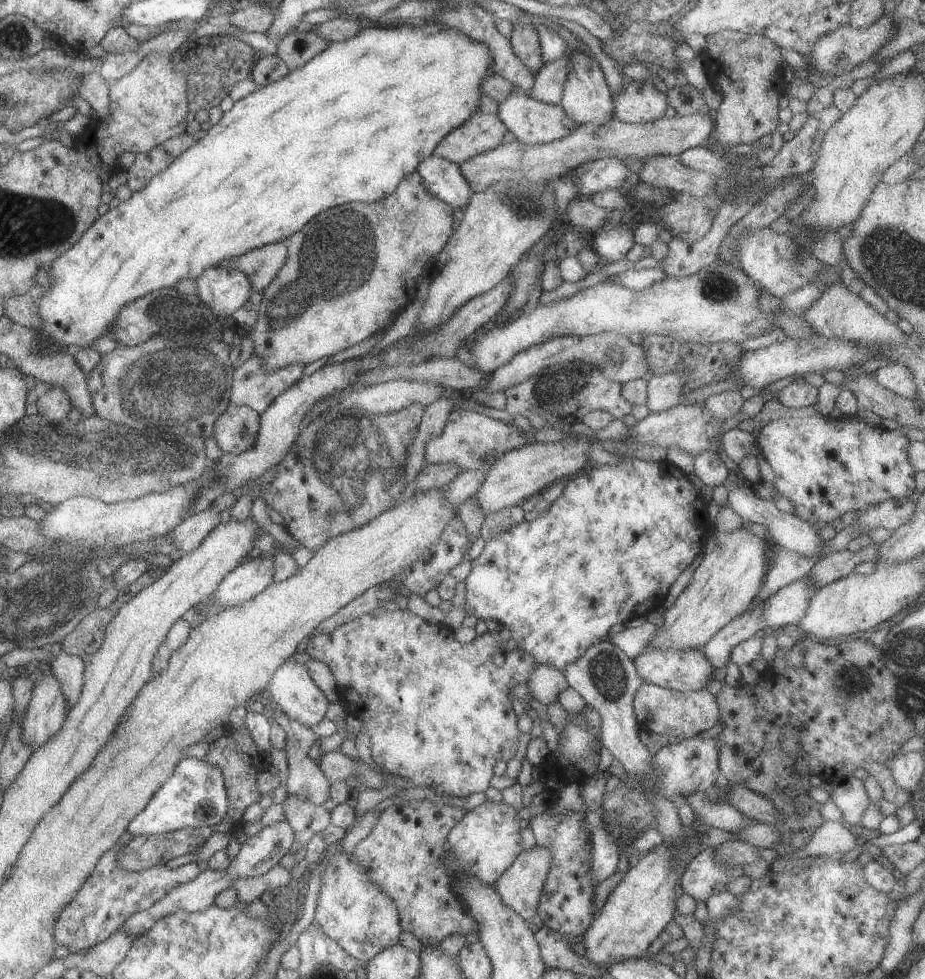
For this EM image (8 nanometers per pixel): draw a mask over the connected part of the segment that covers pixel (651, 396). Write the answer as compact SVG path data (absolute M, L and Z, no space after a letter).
M665 372L659 376L651 376L646 381L647 400L645 407L650 412L659 413L679 404L679 396L683 388L681 374Z

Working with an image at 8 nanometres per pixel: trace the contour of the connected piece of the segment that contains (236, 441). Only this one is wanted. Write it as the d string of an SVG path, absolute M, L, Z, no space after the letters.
M231 402L228 408L215 420L213 438L223 453L240 454L254 446L259 427L260 414L247 406L236 406Z

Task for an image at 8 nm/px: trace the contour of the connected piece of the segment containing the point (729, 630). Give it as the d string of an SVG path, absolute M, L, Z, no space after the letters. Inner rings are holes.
M759 601L753 608L731 620L721 628L703 647L703 656L711 664L711 668L721 668L730 660L731 650L750 637L754 637L766 627L762 607L764 601Z

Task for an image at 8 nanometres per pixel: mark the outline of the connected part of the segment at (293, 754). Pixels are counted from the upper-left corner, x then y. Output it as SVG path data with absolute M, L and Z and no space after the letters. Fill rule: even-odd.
M265 692L262 693L261 697L262 703L267 709L273 714L273 720L281 729L285 732L286 746L285 746L285 756L288 765L288 775L287 775L287 794L297 796L297 798L302 798L307 800L310 804L315 804L316 806L321 806L329 797L330 783L327 778L323 775L323 772L319 769L318 764L311 760L307 755L310 748L313 746L315 740L319 740L319 736L313 734L313 732L301 726L293 720L289 720L271 700L271 696L267 696Z

